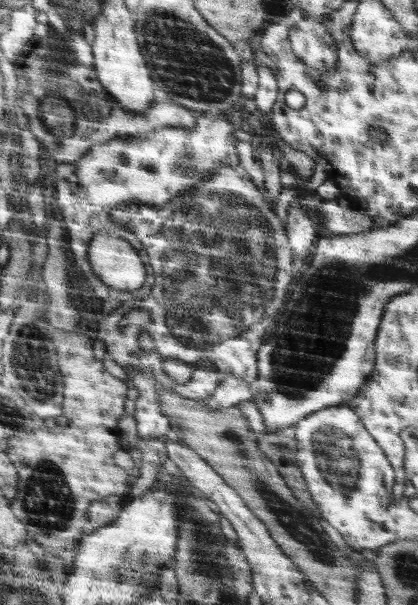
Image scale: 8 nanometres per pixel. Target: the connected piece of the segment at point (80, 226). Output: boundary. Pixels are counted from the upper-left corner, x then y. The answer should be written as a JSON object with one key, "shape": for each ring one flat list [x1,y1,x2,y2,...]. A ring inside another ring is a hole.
{"shape":[[204,112,200,118,196,118,196,126,193,129,170,126,158,128,146,134,130,136,130,138,126,136,113,139,90,148,90,152,84,154,82,160,58,163,57,166,55,170,56,190,58,190,56,199,66,229,67,248,74,255,73,261,84,273,94,296,98,296,98,299,120,298,120,300,146,298,150,294,150,288,154,286,154,272,150,268,150,257,144,252,144,246,136,240,132,231,114,223,112,217,109,217,106,212,120,208,120,206,140,206,140,204,164,207,164,204,168,204,172,198,192,190,198,182,214,174,216,168,222,168,222,166,240,168,238,154,236,154,234,126,228,118,224,116,216,118,216,114,212,112],[100,229,116,233,123,239,126,238,126,241,140,252,142,262,148,270,146,284,144,288,140,288,140,292,122,292,110,286,104,286,102,279,92,271,90,261,88,261,88,251,92,237]]}

